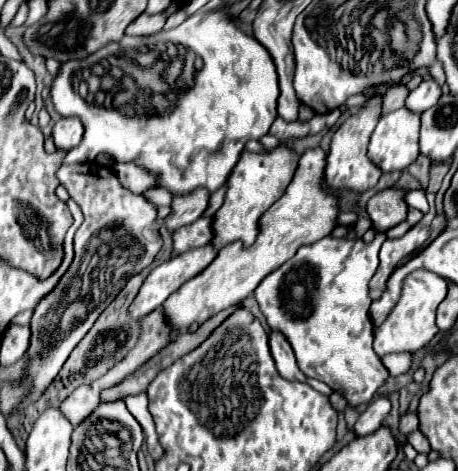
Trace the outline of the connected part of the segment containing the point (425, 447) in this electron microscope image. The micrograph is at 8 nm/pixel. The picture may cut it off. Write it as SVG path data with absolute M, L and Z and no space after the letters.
M419 430L409 432L409 434L407 434L407 442L409 442L417 452L423 452L423 454L429 454L429 452L431 452L427 438L425 438L423 432L419 432Z

